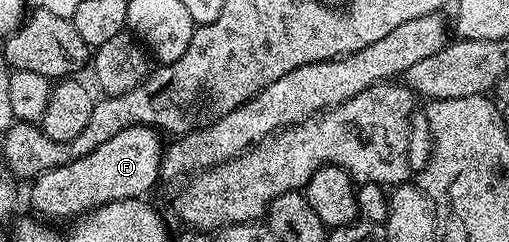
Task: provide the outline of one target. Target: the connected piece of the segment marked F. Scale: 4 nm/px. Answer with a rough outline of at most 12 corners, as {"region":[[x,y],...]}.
{"region":[[122,129],[94,153],[36,176],[32,207],[72,221],[147,196],[165,148]]}

